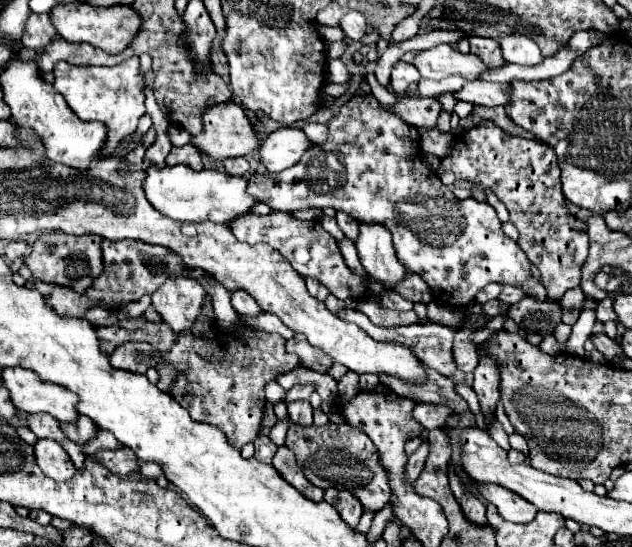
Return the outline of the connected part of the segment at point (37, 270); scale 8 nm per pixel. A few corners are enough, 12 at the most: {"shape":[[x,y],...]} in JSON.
{"shape":[[44,233],[24,263],[82,293],[102,273],[96,235]]}

